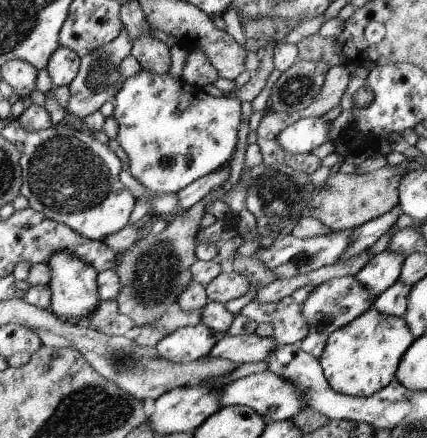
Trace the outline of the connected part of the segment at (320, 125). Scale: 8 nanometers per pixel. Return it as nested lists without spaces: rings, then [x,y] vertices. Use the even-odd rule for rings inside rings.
[[[305,117],[287,125],[277,135],[280,147],[291,154],[310,152],[327,141],[329,124],[323,117]]]

